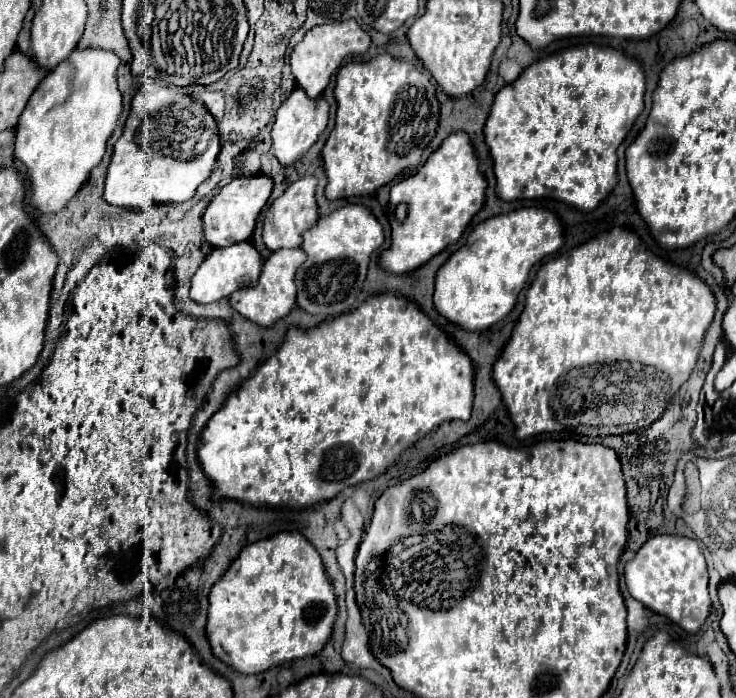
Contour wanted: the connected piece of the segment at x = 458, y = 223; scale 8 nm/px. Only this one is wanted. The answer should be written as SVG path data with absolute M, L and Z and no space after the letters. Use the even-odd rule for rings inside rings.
M450 134L416 174L390 188L388 218L392 226L392 246L382 254L382 266L392 274L412 272L440 254L446 246L454 244L474 214L484 206L486 186L486 178L478 168L478 156L468 134ZM400 202L408 204L408 216L404 222L394 218L394 208Z

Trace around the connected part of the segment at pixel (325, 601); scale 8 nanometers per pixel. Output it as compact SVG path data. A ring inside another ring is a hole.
M292 530L254 542L238 554L226 574L210 590L206 632L216 658L242 674L260 674L296 658L318 654L332 634L336 612L334 586L324 570L318 550L300 532Z

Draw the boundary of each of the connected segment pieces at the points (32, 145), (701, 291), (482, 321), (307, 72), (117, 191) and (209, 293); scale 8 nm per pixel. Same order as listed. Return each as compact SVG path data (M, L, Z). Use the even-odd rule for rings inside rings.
M76 48L66 60L62 60L54 70L48 72L48 76L30 96L26 110L22 112L16 126L14 156L28 168L32 184L32 204L42 212L60 212L68 204L68 200L80 190L80 186L88 180L90 170L100 164L106 150L106 142L112 136L116 122L122 114L122 96L116 86L118 66L120 58L110 50Z
M615 226L588 240L586 244L572 248L568 254L546 262L538 270L532 290L526 296L526 308L506 348L502 350L498 362L494 364L494 382L498 390L502 392L506 408L516 424L516 438L524 440L528 436L536 436L542 432L562 432L562 430L572 430L576 434L586 434L586 436L614 436L614 434L626 434L626 432L634 432L634 430L650 426L664 414L664 408L668 406L672 396L688 380L696 364L696 358L700 354L704 334L710 322L714 320L714 312L716 312L716 296L702 278L698 278L694 272L686 268L672 266L660 256L652 254L648 246L640 240L640 236L627 227Z
M518 208L480 222L468 234L466 244L438 270L434 292L436 310L450 322L472 332L494 326L514 308L530 268L546 256L556 254L562 244L562 222L546 208Z
M352 18L338 22L338 24L320 24L316 28L308 30L304 40L290 54L290 66L292 66L296 84L300 88L304 88L310 98L320 96L326 90L326 86L330 84L330 78L338 72L342 60L350 54L364 54L370 48L370 44L372 44L370 34L366 30L362 30L360 24Z
M144 84L132 100L132 112L114 146L104 200L122 208L190 200L196 188L212 174L218 152L218 128L202 102L160 84Z
M238 242L228 248L216 248L206 260L202 262L202 268L192 276L192 288L190 288L190 298L198 304L210 304L222 298L228 298L232 292L254 286L260 278L262 272L262 256L260 252L250 244L250 242Z

